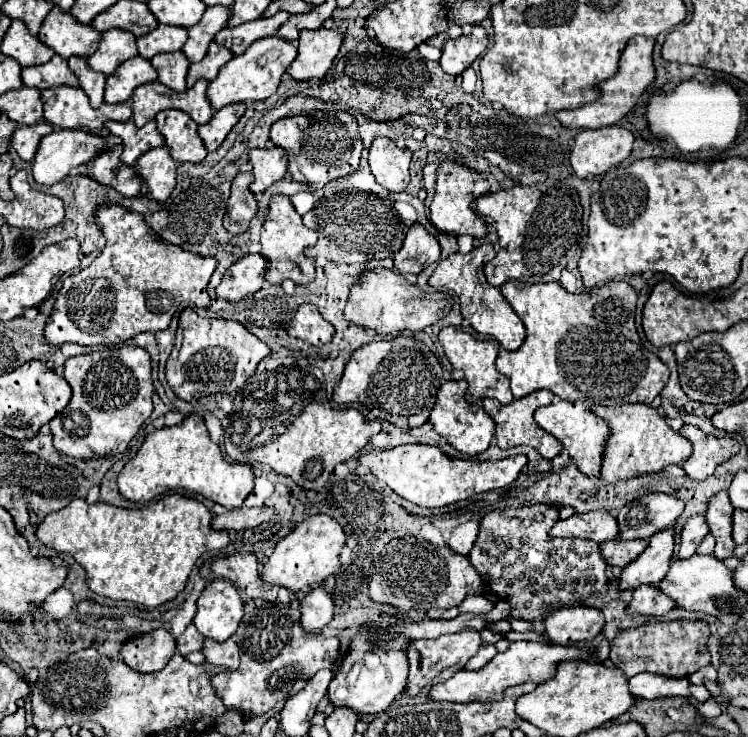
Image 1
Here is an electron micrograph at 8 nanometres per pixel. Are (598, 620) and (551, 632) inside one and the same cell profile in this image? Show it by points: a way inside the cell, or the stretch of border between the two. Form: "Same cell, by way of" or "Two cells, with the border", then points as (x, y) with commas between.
Same cell, by way of (551, 626)

